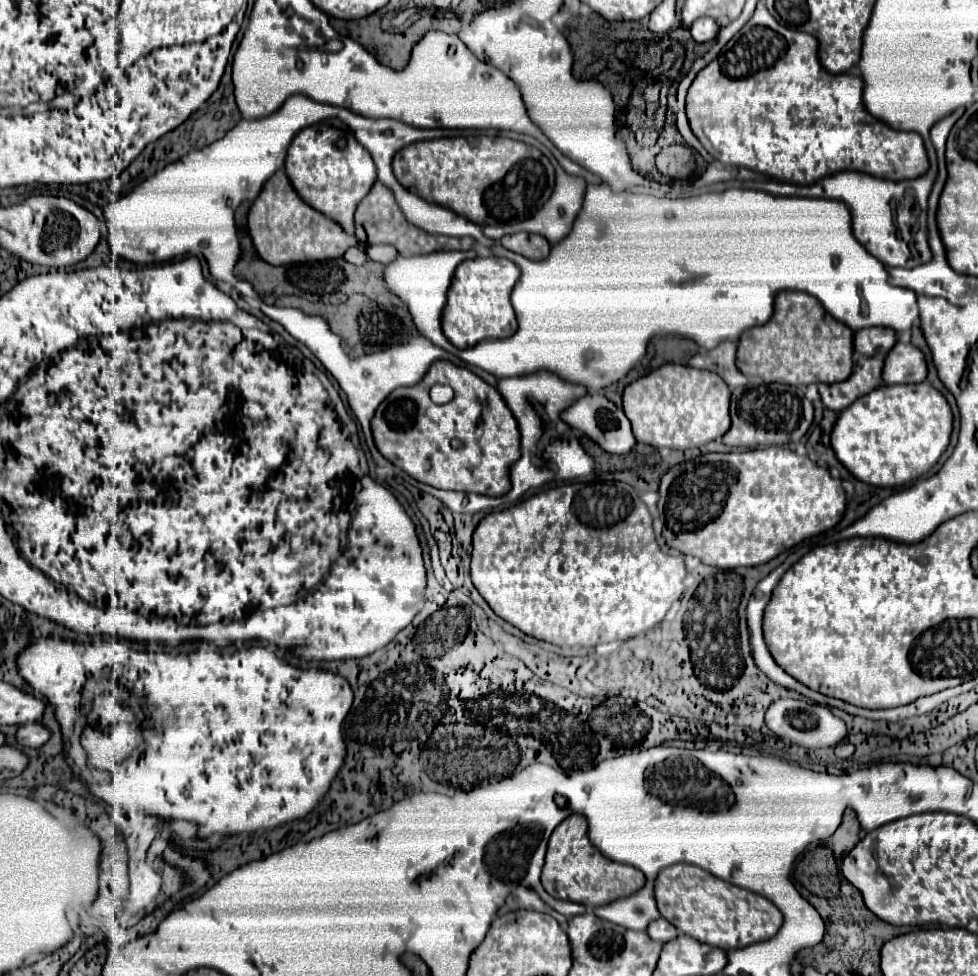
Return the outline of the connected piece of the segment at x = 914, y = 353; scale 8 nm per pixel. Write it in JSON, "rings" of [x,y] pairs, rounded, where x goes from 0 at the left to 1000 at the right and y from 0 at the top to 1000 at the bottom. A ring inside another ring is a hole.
{"rings":[[[916,350],[904,369],[902,389],[904,393],[937,393],[947,389],[947,383],[945,363],[933,352]]]}

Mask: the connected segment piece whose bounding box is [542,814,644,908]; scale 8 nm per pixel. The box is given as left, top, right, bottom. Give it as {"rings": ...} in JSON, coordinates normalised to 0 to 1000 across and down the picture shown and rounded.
{"rings":[[[585,834],[562,857],[558,885],[554,891],[554,908],[566,920],[585,922],[597,928],[603,926],[609,930],[652,914],[658,908],[658,895],[648,887],[632,885],[616,877],[601,861],[599,838]]]}

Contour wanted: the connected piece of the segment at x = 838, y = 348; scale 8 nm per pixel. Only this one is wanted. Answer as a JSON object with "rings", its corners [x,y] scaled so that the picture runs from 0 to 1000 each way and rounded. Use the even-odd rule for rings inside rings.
{"rings":[[[802,297],[791,305],[789,326],[781,334],[771,334],[757,344],[753,375],[761,385],[775,385],[781,391],[806,391],[812,395],[824,395],[828,391],[861,391],[871,383],[871,344],[873,340],[851,326],[832,303]]]}

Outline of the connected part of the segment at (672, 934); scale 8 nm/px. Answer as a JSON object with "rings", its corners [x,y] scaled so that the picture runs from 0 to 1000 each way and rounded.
{"rings":[[[673,941],[663,947],[663,959],[671,965],[685,965],[693,959],[693,953],[685,945],[681,945],[679,941]]]}

